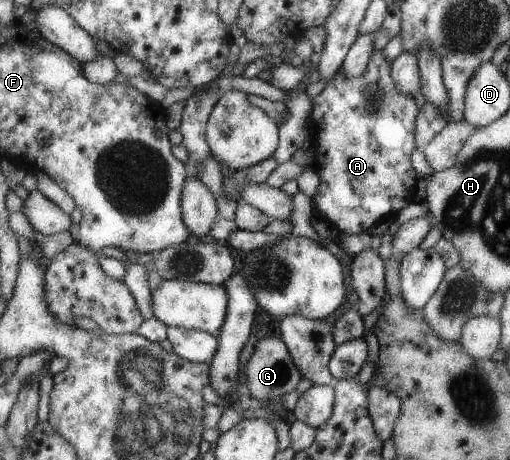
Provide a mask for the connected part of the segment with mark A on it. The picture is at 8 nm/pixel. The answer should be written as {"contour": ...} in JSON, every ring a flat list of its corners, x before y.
{"contour":[[383,49,375,50,368,69,362,77,350,79,340,69,334,79,313,99,311,134,316,136,316,150,312,165,321,177,315,206,340,232,344,234,370,231,382,220,392,220,412,201,414,189,418,185,419,174,412,165,412,151,418,149,417,119,418,109,410,93,402,93,392,75,392,62,387,61]]}

